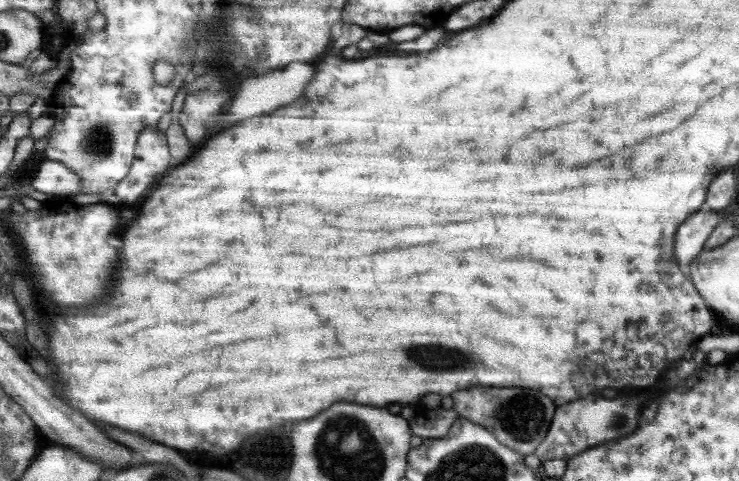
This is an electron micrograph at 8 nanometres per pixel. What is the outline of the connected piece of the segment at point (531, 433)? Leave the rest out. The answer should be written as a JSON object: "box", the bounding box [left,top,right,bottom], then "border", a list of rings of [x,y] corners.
{"box":[452,388,556,455],"border":[[[482,388],[460,390],[452,394],[453,409],[460,417],[479,424],[492,432],[508,448],[524,455],[532,454],[551,428],[556,406],[550,398],[528,388]]]}

